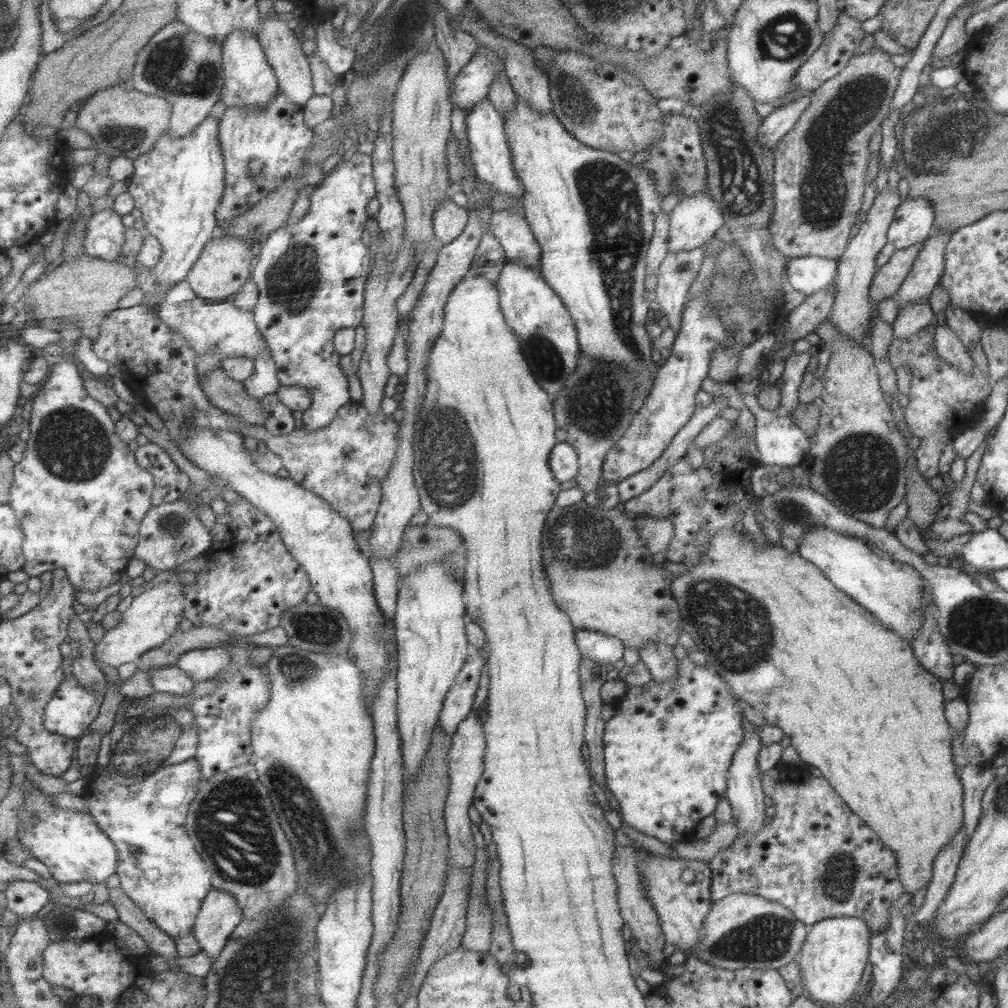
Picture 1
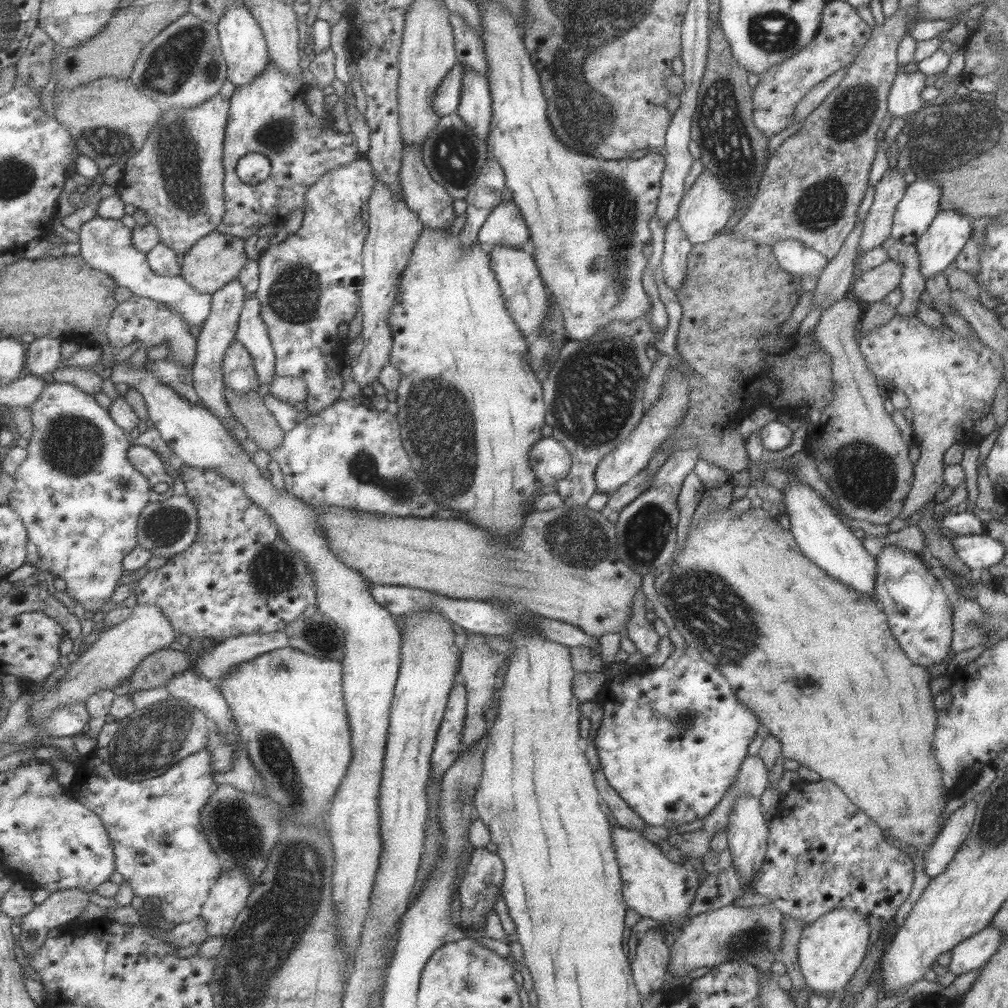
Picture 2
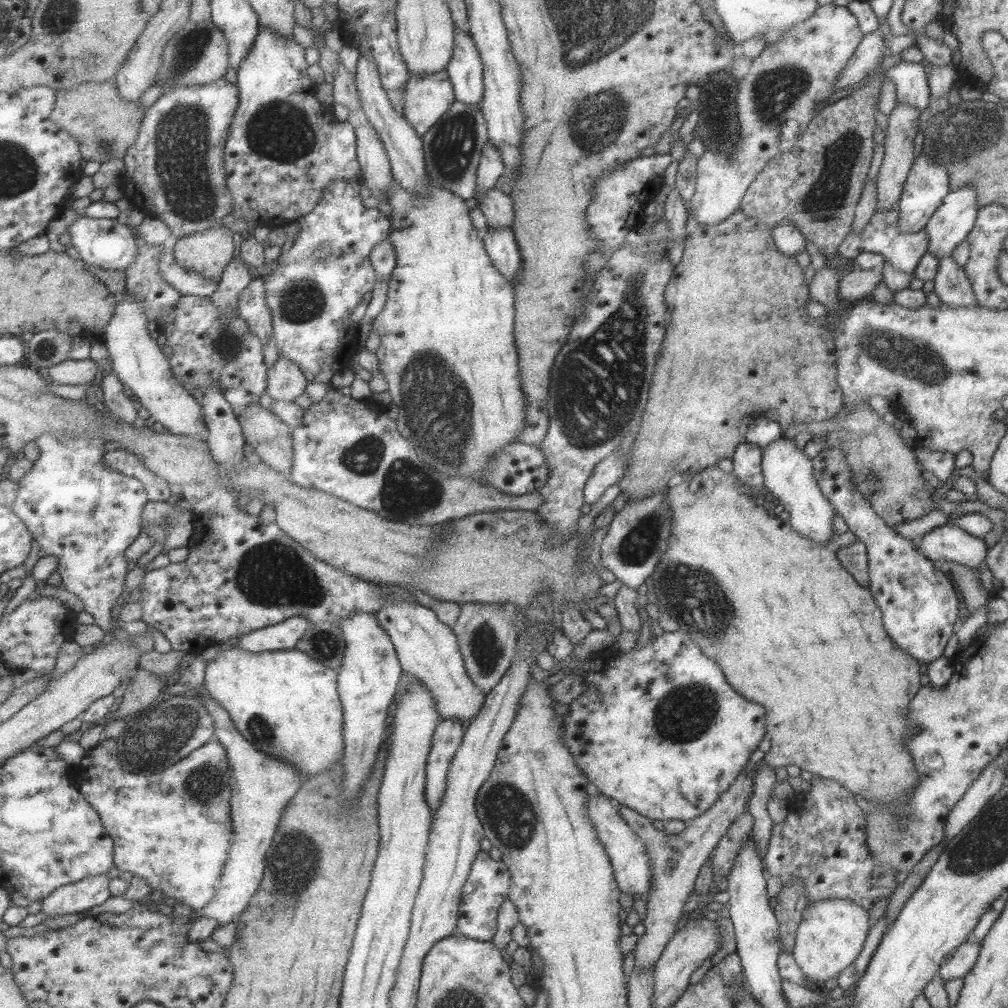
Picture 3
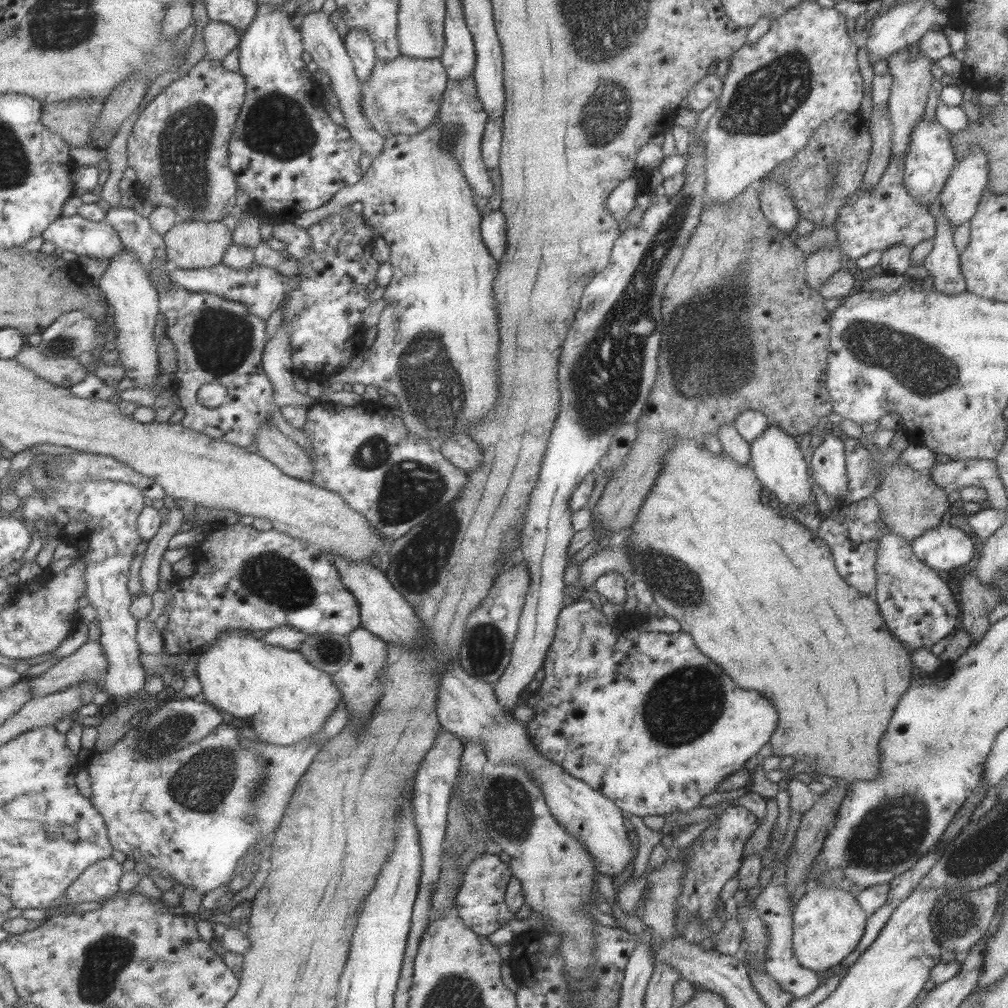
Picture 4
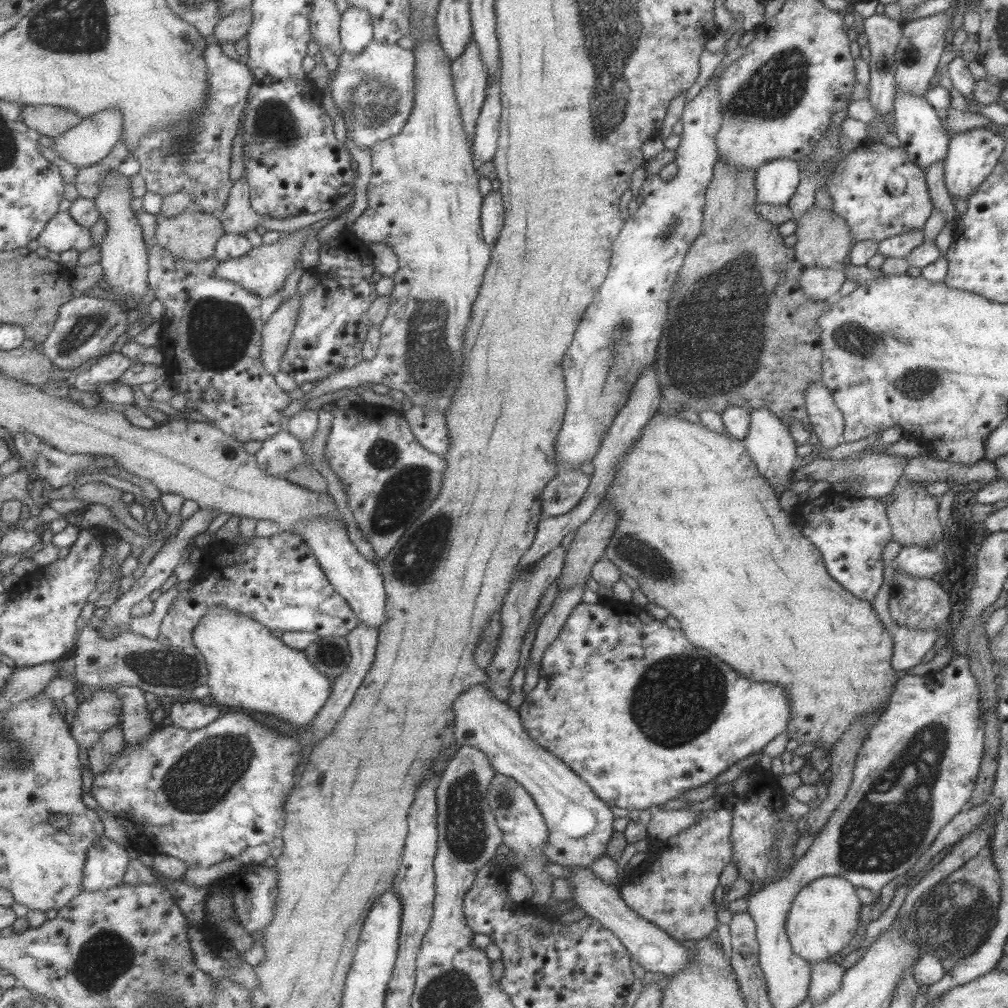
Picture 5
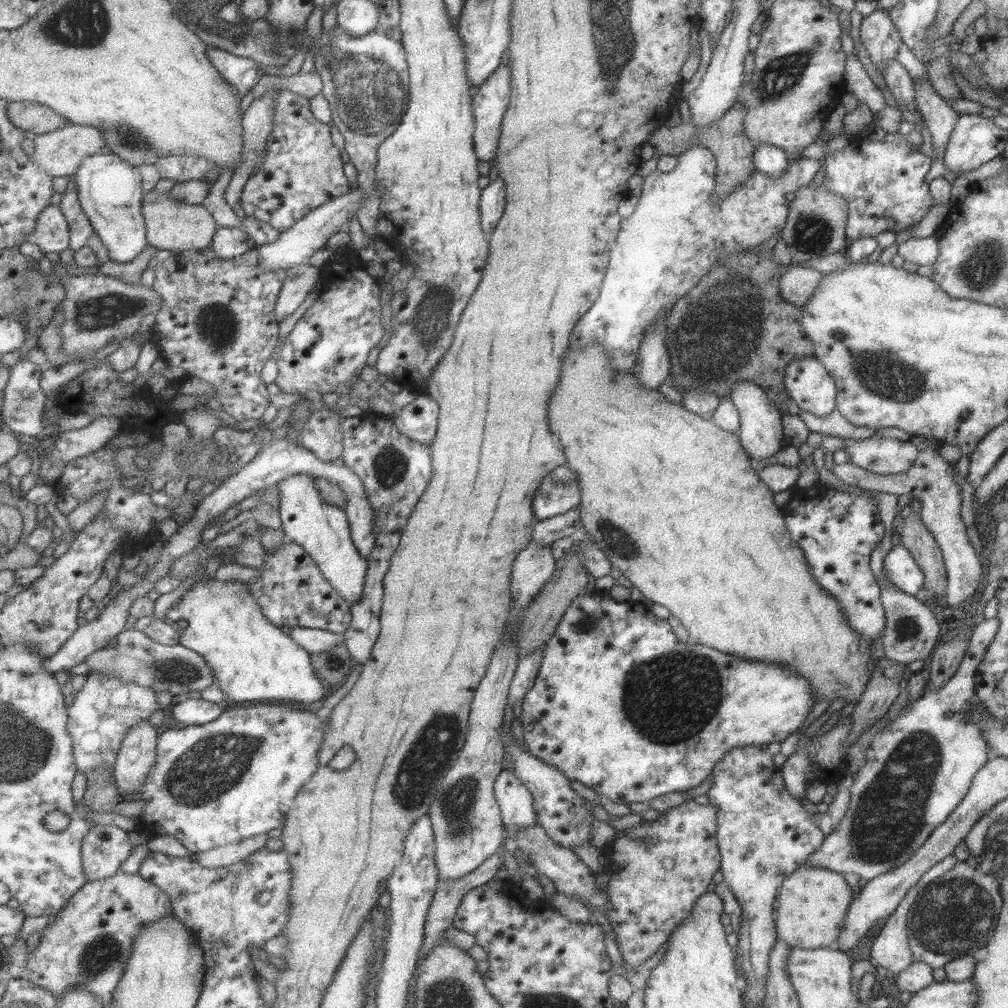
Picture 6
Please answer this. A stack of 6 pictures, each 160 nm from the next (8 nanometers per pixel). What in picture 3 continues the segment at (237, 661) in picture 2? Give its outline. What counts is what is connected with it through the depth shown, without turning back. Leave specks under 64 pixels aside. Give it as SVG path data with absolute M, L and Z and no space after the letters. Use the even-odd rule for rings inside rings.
M304 616L293 617L267 628L254 630L251 634L245 634L237 642L235 647L262 653L274 650L293 650L297 648L297 642L305 636L314 624Z

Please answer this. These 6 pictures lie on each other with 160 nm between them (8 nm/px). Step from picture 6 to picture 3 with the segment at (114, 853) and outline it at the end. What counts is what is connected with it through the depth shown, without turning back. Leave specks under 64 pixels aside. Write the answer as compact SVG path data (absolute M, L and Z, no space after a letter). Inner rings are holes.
M109 874L91 876L75 884L61 886L43 900L41 912L49 917L81 913L114 896L114 880Z

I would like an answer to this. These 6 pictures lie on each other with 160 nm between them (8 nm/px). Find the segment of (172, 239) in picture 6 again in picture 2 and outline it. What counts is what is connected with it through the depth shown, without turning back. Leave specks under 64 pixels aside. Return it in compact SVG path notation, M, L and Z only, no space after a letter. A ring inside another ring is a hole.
M217 230L203 237L189 253L184 254L181 259L181 276L199 292L213 295L223 289L223 286L227 286L229 282L237 280L247 262L249 259L245 254L245 238Z

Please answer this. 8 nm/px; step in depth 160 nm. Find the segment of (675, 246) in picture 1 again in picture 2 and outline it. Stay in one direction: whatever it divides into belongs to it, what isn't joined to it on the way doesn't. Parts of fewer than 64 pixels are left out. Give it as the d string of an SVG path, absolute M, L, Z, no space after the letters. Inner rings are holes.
M703 169L696 180L685 190L678 204L676 219L691 244L705 242L713 238L727 224L734 208L733 191L724 187L713 172Z

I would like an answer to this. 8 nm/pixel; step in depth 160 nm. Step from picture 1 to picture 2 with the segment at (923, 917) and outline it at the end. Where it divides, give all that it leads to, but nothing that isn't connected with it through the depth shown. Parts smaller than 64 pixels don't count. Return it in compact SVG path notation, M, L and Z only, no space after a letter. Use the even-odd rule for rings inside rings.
M978 796L966 800L961 808L957 808L942 824L931 846L923 852L924 872L930 878L935 878L943 872L944 866L957 848L962 845L963 839L969 834L969 830L975 821L975 802Z

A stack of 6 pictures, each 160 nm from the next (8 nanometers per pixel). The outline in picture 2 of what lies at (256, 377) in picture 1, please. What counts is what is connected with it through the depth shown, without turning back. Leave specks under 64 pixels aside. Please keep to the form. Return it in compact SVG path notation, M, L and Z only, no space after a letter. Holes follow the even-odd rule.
M256 295L246 300L236 340L241 342L254 356L256 369L263 384L271 384L276 374L276 353L269 336L269 328L261 316L261 304Z

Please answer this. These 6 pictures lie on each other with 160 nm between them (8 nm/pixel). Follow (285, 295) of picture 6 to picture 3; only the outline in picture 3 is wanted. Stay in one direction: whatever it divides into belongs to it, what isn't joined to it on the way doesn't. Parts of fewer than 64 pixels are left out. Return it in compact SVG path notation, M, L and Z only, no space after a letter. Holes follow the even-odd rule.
M280 356L269 369L267 391L273 401L293 402L306 392L309 383L310 380L295 361Z

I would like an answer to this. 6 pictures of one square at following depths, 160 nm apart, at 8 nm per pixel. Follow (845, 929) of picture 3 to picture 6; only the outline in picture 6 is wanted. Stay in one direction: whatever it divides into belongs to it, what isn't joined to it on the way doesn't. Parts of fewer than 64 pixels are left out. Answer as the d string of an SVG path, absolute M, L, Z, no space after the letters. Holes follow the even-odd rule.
M798 866L781 882L775 895L776 936L793 948L832 946L842 929L842 920L852 894L842 874L821 867Z

